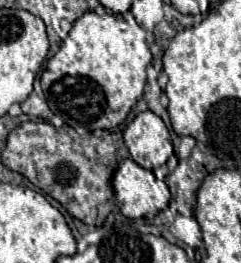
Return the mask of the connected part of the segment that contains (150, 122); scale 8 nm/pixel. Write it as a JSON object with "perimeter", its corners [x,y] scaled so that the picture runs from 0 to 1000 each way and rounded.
{"perimeter":[[[622,418],[581,426],[523,479],[515,540],[539,570],[539,601],[606,646],[639,646],[689,624],[722,578],[689,471]]]}

